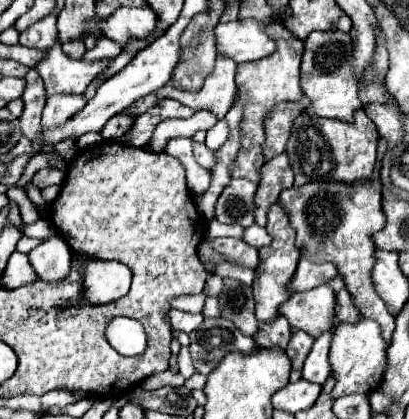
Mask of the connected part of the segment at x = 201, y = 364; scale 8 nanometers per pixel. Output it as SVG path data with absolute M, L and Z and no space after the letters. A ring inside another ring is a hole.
M223 316L205 318L205 322L197 328L197 332L189 334L189 338L193 364L201 374L209 374L211 370L215 370L229 352L251 354L255 350L255 340L241 334L241 330L237 330L237 326L233 326L233 322Z

